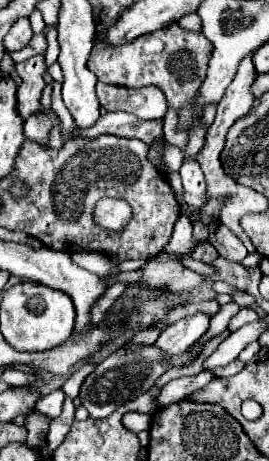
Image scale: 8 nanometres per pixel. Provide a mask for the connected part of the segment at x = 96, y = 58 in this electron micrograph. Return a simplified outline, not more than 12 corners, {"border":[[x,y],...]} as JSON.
{"border":[[178,24],[112,46],[94,40],[104,84],[154,84],[180,110],[204,82],[212,42]]}

